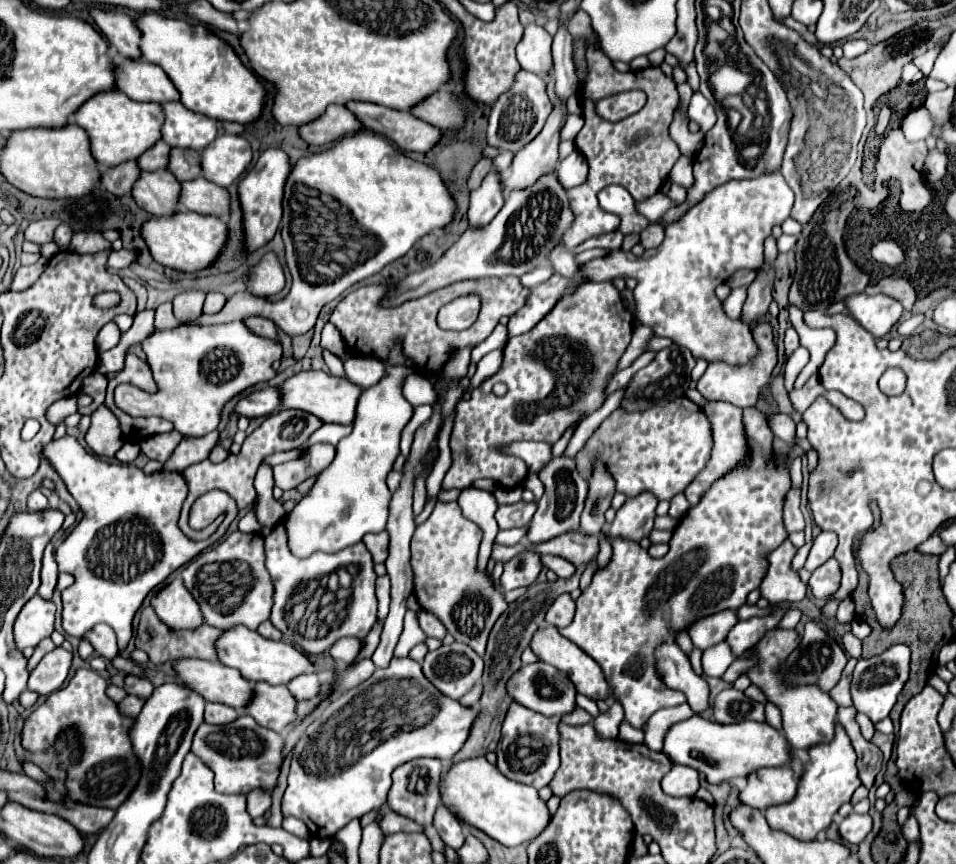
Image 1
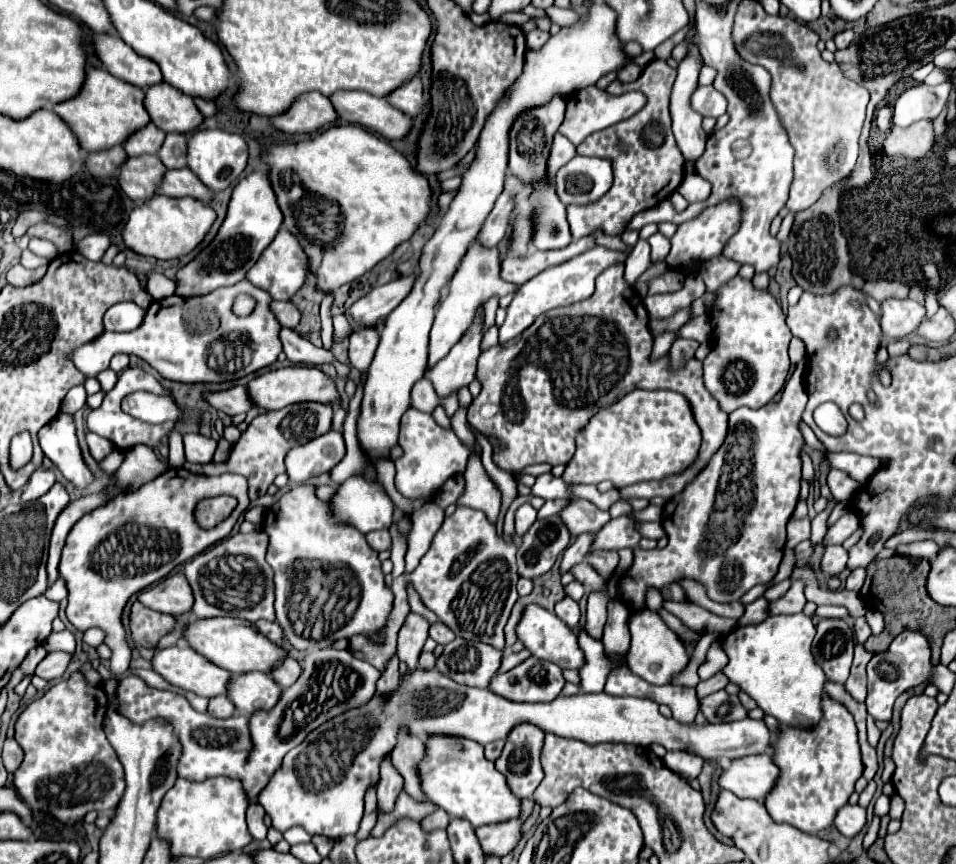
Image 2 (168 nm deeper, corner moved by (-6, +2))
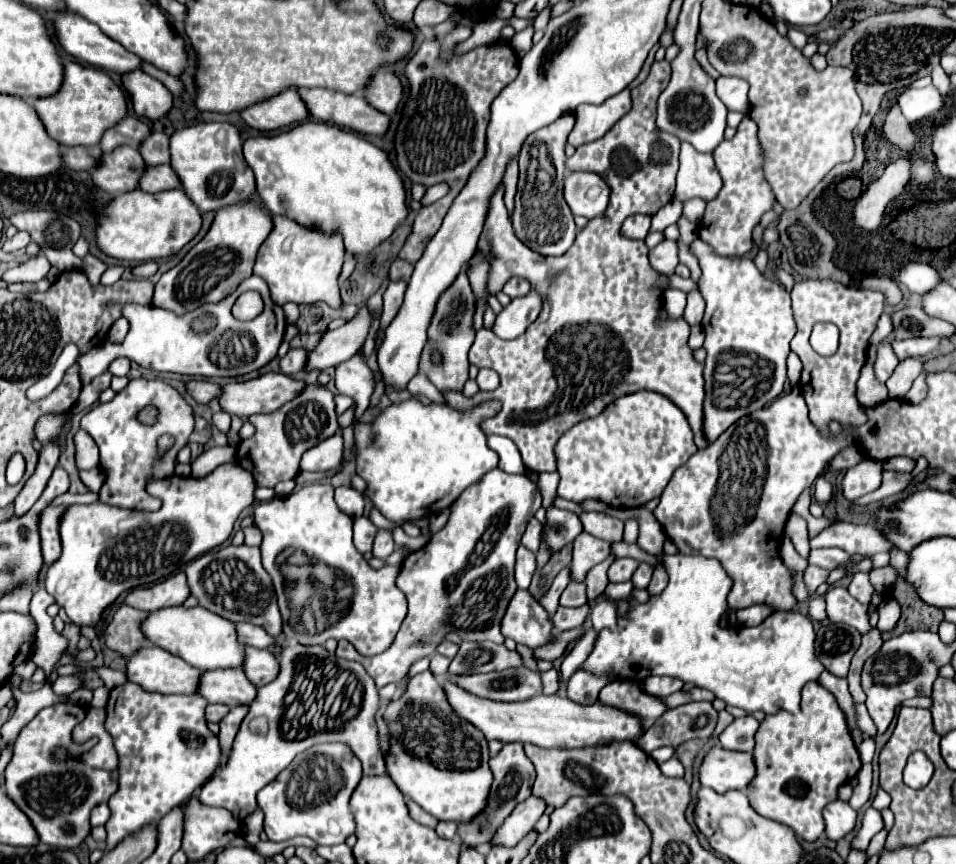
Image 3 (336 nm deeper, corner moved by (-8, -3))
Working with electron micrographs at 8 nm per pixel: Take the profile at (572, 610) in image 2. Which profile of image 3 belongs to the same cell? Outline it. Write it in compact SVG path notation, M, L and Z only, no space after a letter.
M560 606L556 610L556 614L552 616L552 622L560 632L566 632L566 630L580 628L584 624L586 616L588 616L588 606L580 606L580 608L562 608Z

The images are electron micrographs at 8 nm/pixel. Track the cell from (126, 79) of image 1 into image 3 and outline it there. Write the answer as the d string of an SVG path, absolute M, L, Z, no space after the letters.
M60 12L56 14L54 18L56 22L56 34L58 34L58 40L62 44L62 48L72 54L76 60L88 64L88 66L94 66L94 68L102 68L102 70L112 70L120 76L124 74L130 74L134 70L142 70L142 58L128 52L124 46L120 46L116 40L108 38L96 24L88 22L86 18L80 18L78 14L72 14L72 12Z

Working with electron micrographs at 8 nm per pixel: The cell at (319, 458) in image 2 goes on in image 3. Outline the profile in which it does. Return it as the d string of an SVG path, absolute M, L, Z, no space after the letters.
M336 432L332 438L326 438L318 446L302 454L300 470L302 472L328 472L332 468L338 468L342 462L342 452L344 452L342 434Z

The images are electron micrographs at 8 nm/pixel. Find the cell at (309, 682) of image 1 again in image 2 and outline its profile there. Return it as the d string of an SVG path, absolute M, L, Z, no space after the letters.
M286 659L286 661L282 661L282 665L278 667L278 669L272 669L270 671L270 677L274 679L274 681L278 681L278 685L282 685L282 687L290 687L298 677L300 677L300 665L298 665L298 661L294 661L294 659Z

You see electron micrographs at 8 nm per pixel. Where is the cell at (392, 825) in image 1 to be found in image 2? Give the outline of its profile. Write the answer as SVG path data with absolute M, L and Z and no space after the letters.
M438 809L434 811L432 815L428 815L424 821L422 821L422 827L426 831L434 831L434 829L446 829L446 825L450 823L450 817L444 809Z

